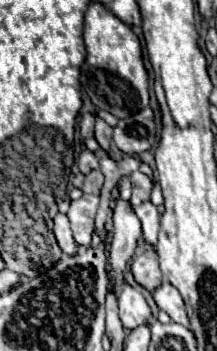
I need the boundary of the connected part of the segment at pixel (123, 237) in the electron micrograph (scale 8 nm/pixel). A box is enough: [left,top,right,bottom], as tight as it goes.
[110,198,142,292]

